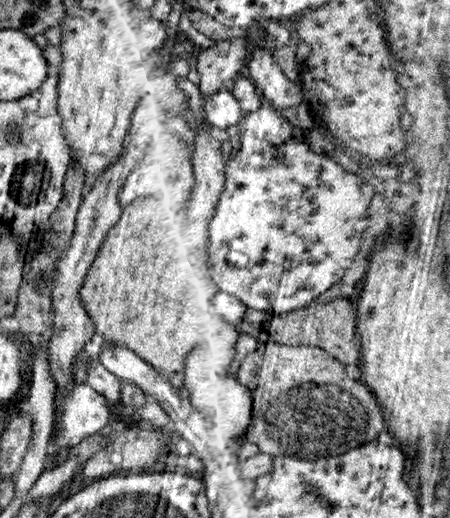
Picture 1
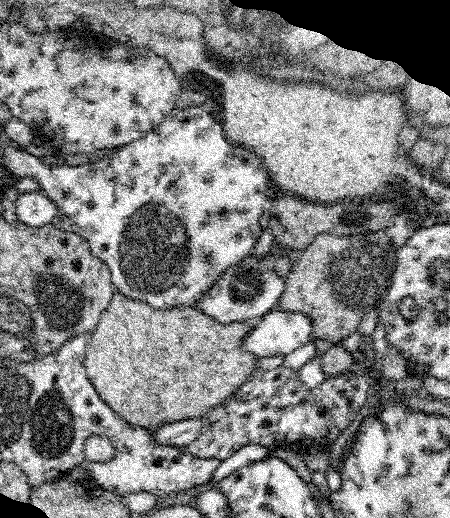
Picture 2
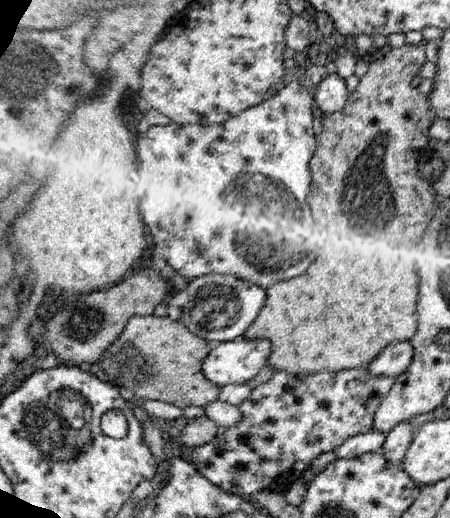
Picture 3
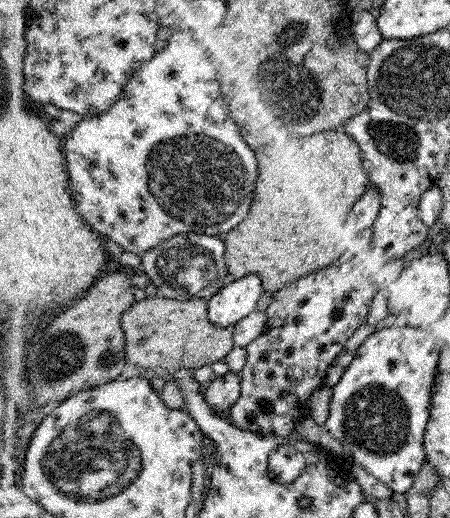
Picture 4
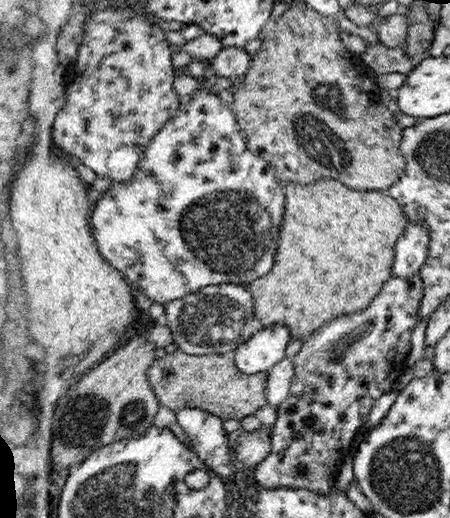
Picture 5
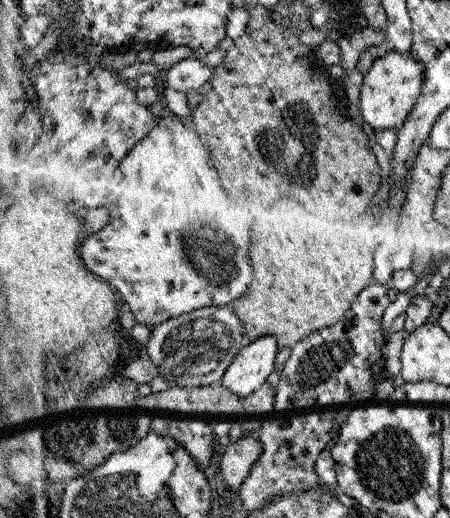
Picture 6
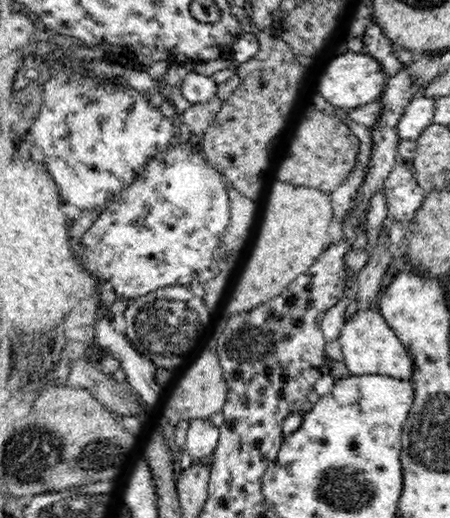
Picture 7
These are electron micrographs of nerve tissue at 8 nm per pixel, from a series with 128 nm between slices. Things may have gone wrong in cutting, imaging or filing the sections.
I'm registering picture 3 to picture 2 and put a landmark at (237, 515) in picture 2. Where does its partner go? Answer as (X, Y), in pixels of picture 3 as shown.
(380, 491)

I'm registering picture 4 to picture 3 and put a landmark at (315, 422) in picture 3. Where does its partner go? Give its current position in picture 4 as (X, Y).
(314, 334)

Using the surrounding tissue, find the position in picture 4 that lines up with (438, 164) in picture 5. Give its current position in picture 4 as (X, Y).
(413, 90)

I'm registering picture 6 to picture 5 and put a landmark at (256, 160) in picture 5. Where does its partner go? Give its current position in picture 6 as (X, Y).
(217, 184)

